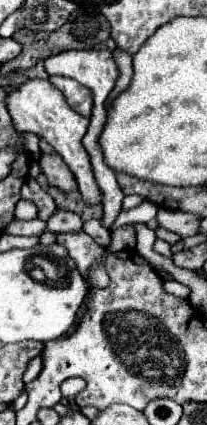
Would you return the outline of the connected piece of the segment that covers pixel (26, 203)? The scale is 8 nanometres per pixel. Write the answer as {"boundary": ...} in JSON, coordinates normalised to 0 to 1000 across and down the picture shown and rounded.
{"boundary":[[[97,471],[77,480],[77,513],[87,518],[155,518],[155,513],[174,513],[174,499],[184,499],[184,489],[145,471]]]}

